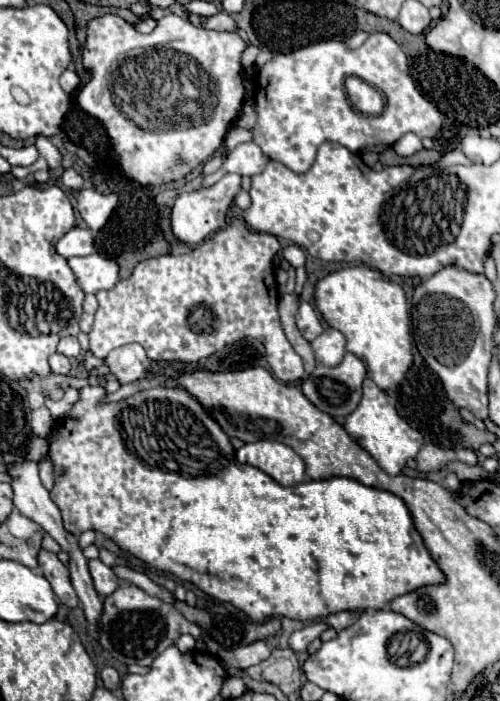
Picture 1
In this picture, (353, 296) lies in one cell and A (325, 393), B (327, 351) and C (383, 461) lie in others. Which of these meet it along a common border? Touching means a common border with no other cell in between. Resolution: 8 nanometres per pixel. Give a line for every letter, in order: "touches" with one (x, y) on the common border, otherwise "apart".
A: touches (360, 359)
B: touches (342, 334)
C: touches (377, 385)

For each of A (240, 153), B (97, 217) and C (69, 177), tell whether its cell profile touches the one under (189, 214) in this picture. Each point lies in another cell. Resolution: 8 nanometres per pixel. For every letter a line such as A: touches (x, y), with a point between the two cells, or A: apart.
A: touches (232, 172)
B: apart
C: apart

